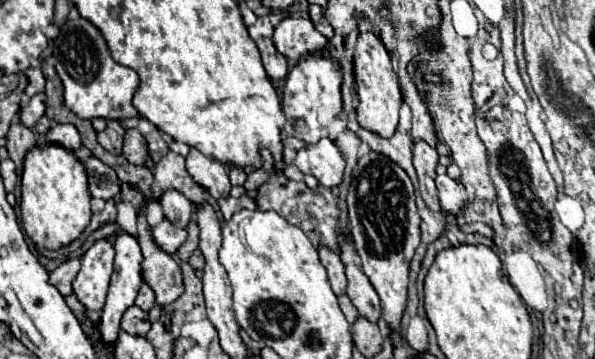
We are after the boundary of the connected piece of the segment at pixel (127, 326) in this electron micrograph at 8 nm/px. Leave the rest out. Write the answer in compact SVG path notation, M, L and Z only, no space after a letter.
M130 306L122 316L122 330L134 336L146 336L150 330L148 312L144 312L138 306Z

